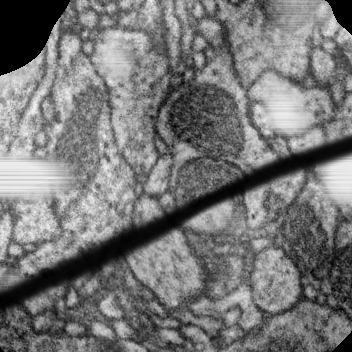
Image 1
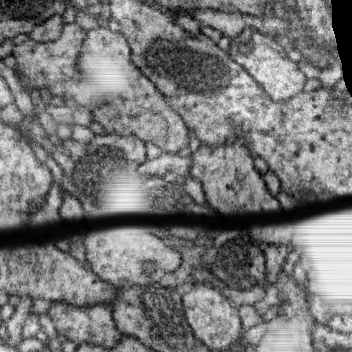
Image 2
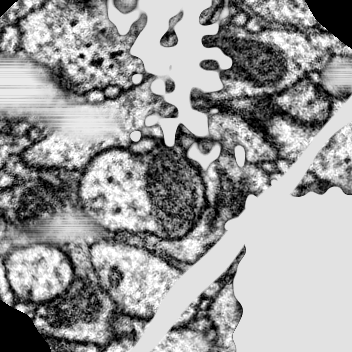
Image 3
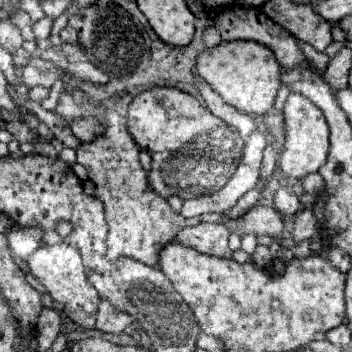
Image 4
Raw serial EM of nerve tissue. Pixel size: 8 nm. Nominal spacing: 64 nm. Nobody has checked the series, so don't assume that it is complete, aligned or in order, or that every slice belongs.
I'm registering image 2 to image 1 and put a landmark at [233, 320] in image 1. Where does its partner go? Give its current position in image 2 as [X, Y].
[263, 300]

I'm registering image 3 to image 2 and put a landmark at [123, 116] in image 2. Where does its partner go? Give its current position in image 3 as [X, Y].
[260, 138]

